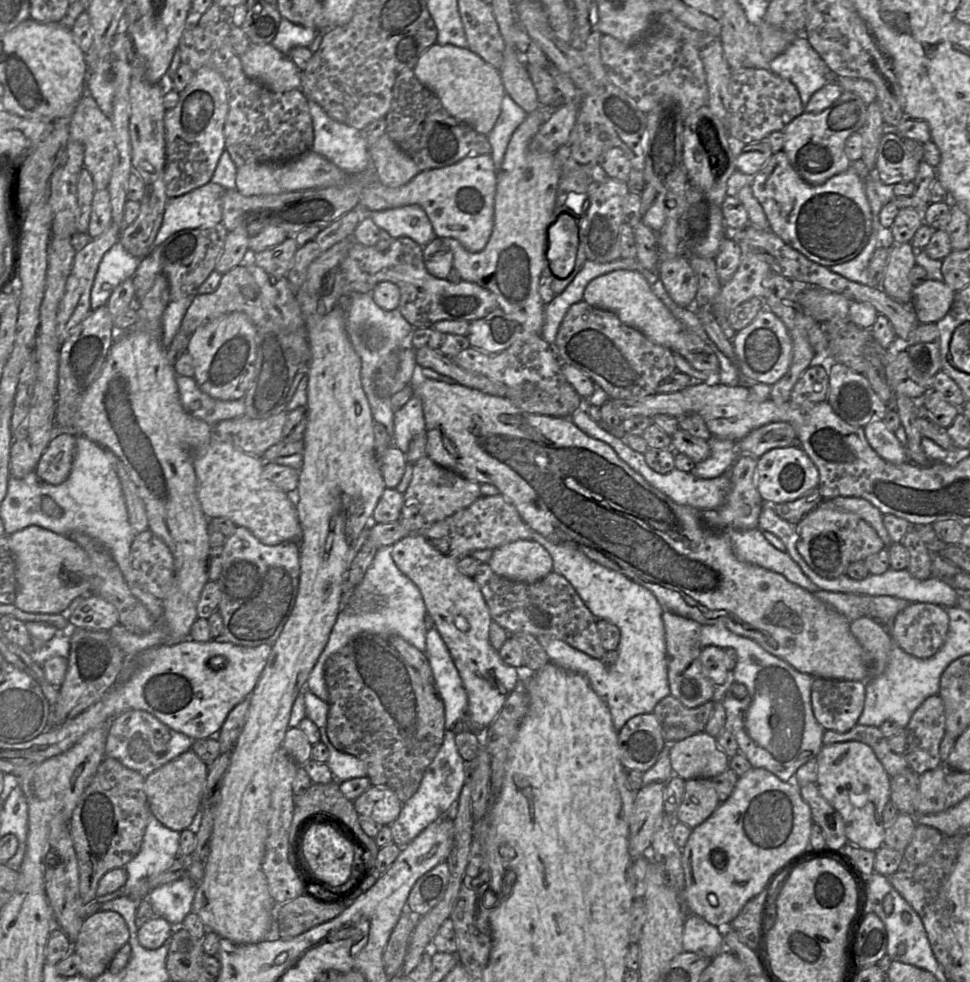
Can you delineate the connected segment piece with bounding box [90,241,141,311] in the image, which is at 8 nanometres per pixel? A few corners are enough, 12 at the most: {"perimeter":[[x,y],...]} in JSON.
{"perimeter":[[119,241],[99,263],[90,293],[91,311],[133,277],[140,258]]}

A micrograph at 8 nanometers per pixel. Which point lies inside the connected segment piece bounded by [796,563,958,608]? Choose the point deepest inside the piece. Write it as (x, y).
(901, 584)

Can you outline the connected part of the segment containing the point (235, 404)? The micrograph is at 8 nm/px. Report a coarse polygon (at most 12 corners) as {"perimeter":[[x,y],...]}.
{"perimeter":[[180,376],[183,408],[210,426],[244,415],[243,398],[217,400]]}

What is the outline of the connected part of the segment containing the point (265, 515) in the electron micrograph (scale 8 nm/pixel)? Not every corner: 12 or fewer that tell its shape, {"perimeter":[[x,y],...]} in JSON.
{"perimeter":[[213,440],[194,452],[208,517],[262,544],[300,544],[294,493],[264,461]]}

